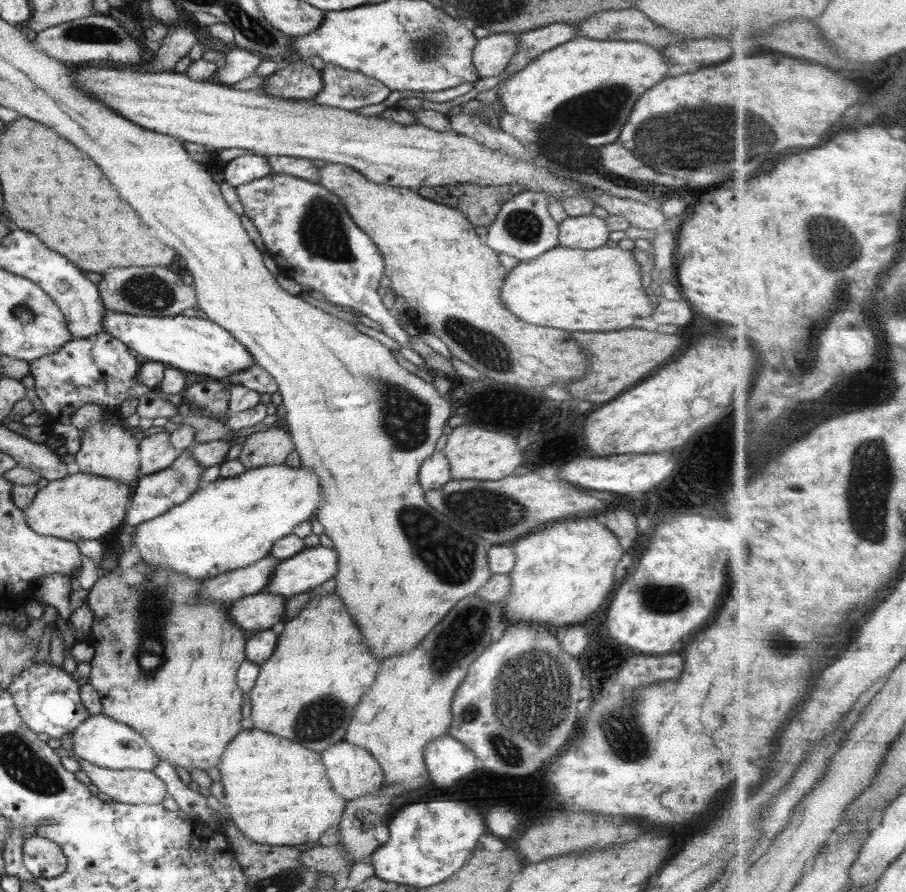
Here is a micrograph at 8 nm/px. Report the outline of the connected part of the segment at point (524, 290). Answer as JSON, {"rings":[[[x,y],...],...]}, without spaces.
{"rings":[[[558,246],[531,261],[521,261],[508,272],[500,288],[502,304],[524,322],[536,326],[552,326],[568,332],[612,332],[642,326],[642,320],[654,314],[650,296],[642,285],[642,267],[631,250],[601,246],[594,250]]]}

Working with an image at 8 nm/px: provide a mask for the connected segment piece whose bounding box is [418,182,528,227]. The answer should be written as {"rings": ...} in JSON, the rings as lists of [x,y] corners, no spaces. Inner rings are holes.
{"rings":[[[454,184],[448,186],[420,187],[418,194],[444,206],[463,212],[477,226],[490,226],[500,207],[516,194],[528,190],[524,184],[506,186],[480,186],[480,184]]]}

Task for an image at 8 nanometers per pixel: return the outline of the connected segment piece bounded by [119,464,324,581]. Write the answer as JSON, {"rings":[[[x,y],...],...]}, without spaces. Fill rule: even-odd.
{"rings":[[[285,464],[261,466],[256,467],[255,469],[246,469],[242,474],[236,475],[234,478],[220,477],[214,480],[214,482],[202,485],[198,490],[192,493],[192,496],[190,496],[186,502],[180,503],[178,506],[173,506],[167,514],[162,514],[149,522],[144,522],[144,524],[140,524],[131,529],[123,526],[119,529],[119,533],[122,537],[119,538],[119,542],[124,540],[123,544],[128,543],[125,544],[125,549],[138,547],[141,553],[140,561],[146,561],[148,567],[152,567],[152,569],[162,569],[162,567],[164,567],[164,569],[172,569],[173,572],[184,574],[193,580],[204,581],[229,572],[229,570],[236,570],[253,565],[259,560],[266,558],[269,555],[272,546],[276,543],[276,540],[280,540],[280,538],[292,534],[292,530],[294,530],[298,524],[302,524],[302,522],[306,522],[306,520],[312,520],[314,514],[316,514],[316,510],[318,510],[318,506],[322,506],[322,504],[324,504],[322,487],[320,487],[320,482],[318,482],[318,475],[316,475],[312,469],[308,469],[304,466],[290,467]]]}

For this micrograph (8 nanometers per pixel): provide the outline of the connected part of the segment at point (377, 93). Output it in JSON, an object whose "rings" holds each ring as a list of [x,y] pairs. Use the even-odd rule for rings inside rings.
{"rings":[[[326,62],[321,71],[324,88],[314,98],[315,104],[342,110],[358,110],[365,106],[378,105],[393,92],[380,80],[362,72],[345,70]]]}

